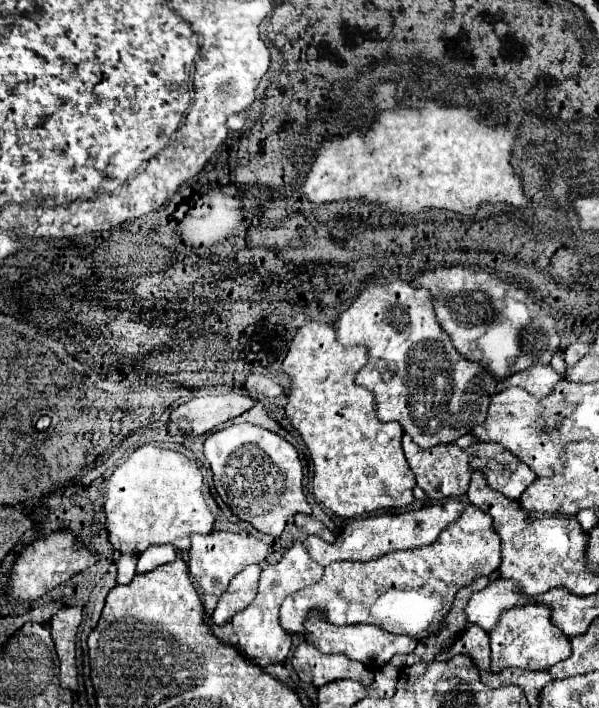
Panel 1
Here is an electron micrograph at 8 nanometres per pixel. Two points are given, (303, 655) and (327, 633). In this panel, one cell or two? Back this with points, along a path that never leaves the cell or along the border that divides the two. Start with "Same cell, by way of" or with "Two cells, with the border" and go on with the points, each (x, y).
Two cells, with the border (304, 641), (312, 644), (313, 647), (318, 648), (324, 654), (345, 654), (348, 658), (361, 662), (366, 668), (373, 670), (375, 673)

